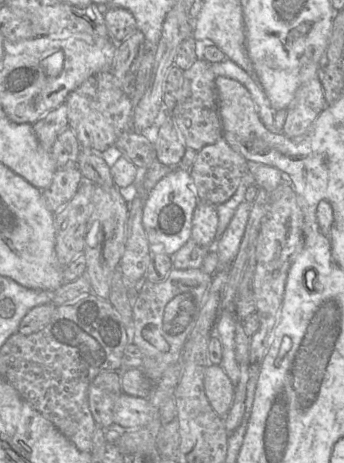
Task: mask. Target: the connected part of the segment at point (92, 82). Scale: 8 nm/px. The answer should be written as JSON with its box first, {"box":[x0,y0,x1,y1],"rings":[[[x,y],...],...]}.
{"box":[64,70,132,154],"rings":[[[110,70],[99,72],[70,92],[64,102],[68,127],[74,132],[81,148],[102,154],[115,146],[119,137],[131,130],[132,103]]]}

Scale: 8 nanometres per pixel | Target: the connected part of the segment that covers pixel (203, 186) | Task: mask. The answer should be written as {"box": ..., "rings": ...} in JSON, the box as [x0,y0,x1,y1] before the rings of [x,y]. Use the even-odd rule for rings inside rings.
{"box":[190,137,249,206],"rings":[[[222,137],[197,152],[190,175],[199,201],[218,206],[228,201],[236,192],[244,175],[249,171],[247,160],[234,151]]]}

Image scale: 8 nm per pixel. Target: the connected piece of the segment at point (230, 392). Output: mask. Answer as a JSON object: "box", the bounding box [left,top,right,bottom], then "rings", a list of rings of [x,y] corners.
{"box":[204,364,235,418],"rings":[[[210,364],[205,369],[204,390],[213,410],[224,418],[231,408],[235,387],[220,364]]]}

